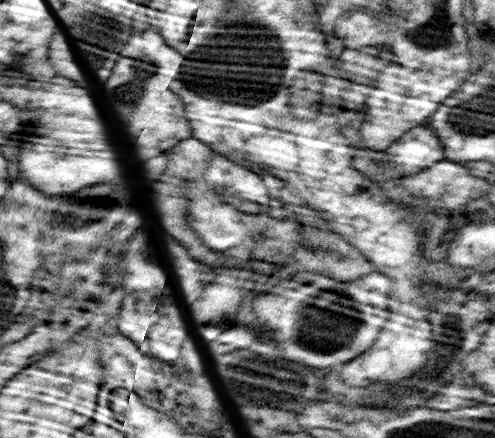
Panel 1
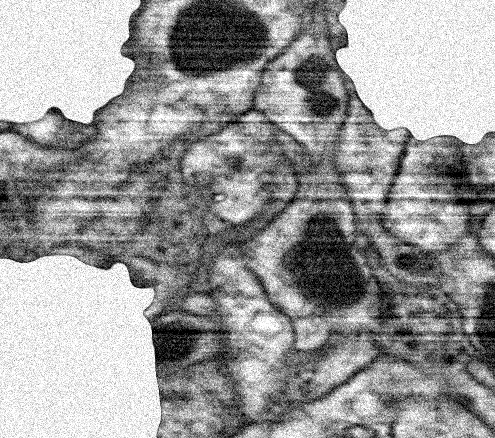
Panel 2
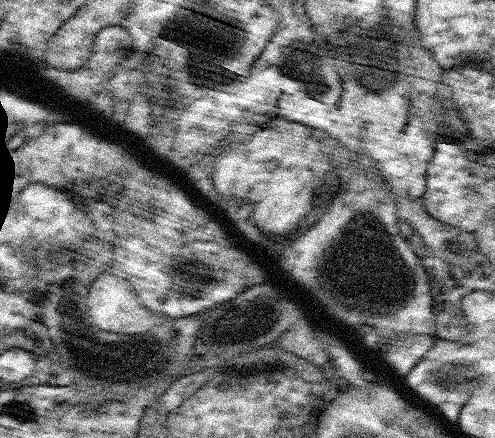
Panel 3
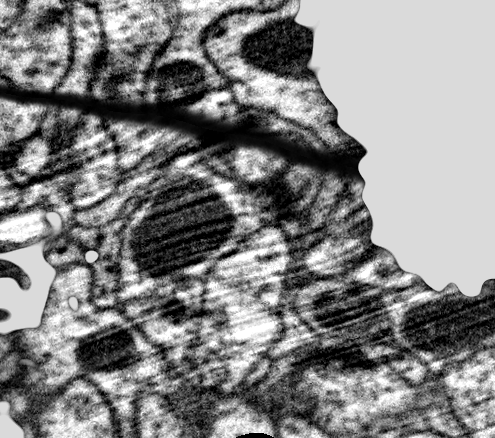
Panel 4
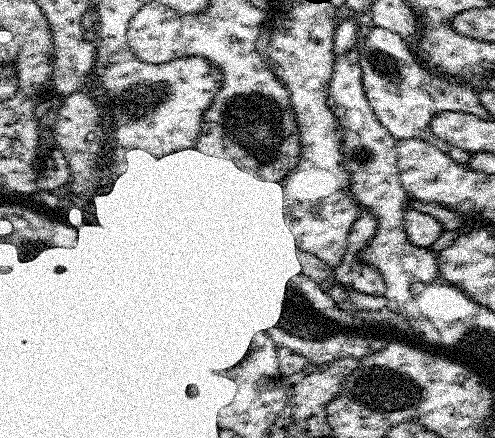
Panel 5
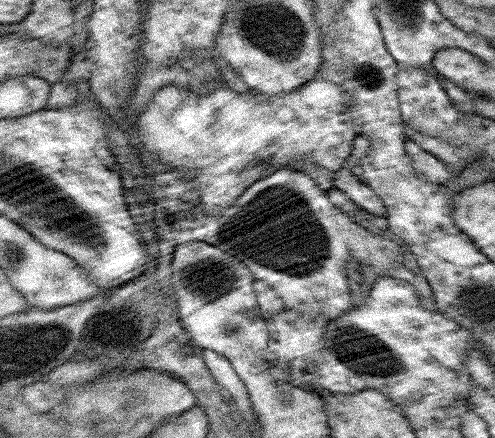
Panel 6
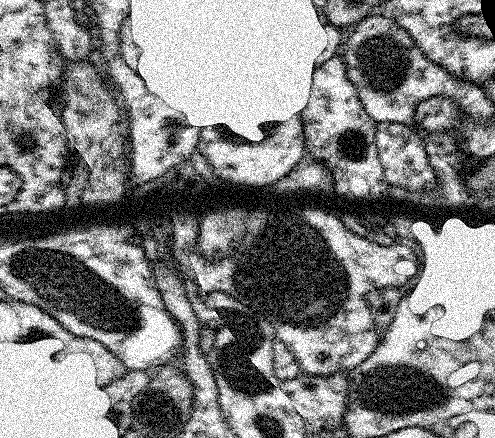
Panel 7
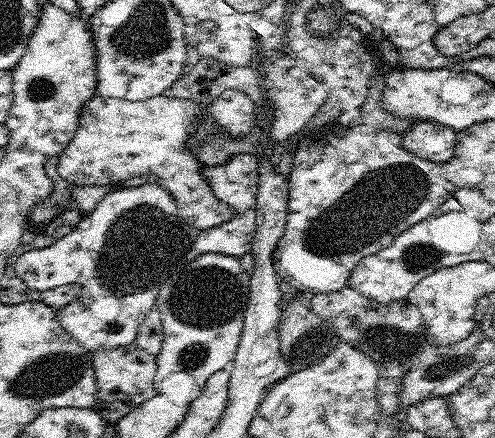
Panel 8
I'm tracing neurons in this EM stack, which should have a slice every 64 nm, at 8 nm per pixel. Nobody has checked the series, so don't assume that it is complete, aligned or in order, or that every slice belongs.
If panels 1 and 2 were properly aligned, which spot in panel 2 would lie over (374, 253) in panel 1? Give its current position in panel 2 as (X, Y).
(75, 223)

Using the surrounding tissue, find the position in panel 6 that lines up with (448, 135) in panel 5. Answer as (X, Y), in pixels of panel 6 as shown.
(449, 72)

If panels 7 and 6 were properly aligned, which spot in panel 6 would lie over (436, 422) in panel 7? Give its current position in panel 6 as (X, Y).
(393, 392)

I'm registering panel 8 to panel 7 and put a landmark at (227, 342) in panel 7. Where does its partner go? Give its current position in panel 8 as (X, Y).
(226, 271)

